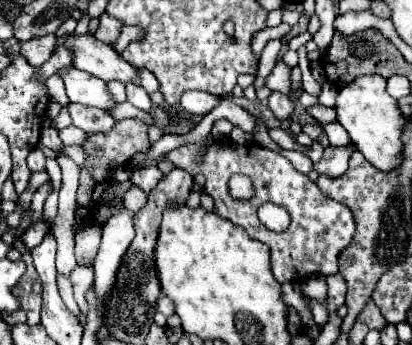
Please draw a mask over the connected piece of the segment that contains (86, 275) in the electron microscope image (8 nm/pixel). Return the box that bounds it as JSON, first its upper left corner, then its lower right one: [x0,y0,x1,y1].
[71,266,93,314]

